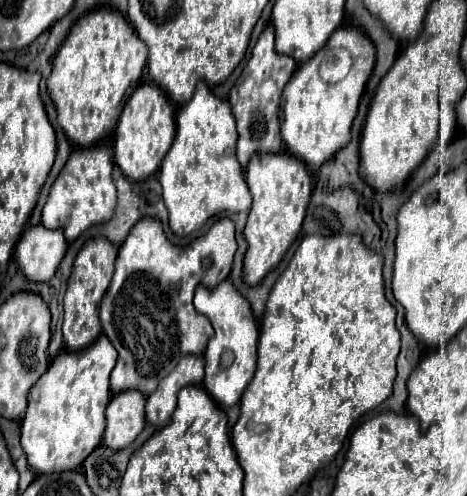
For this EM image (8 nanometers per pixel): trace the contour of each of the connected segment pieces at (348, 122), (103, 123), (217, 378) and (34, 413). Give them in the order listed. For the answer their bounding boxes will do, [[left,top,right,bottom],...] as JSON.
[[282,26,374,172],[48,8,148,148],[194,278,258,408],[22,334,116,474]]

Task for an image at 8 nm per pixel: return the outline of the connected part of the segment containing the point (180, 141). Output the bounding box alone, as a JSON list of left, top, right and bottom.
[158,84,252,236]

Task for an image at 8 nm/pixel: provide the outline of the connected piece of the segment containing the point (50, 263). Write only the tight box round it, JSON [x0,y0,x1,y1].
[16,224,68,282]

